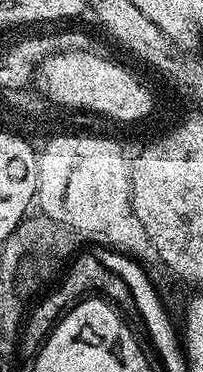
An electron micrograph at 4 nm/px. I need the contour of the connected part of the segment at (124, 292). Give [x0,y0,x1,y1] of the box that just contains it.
[23,251,143,354]

